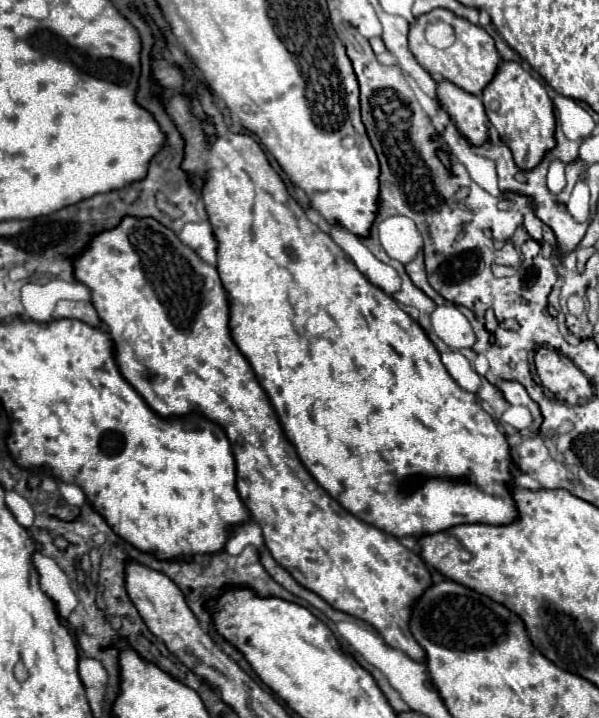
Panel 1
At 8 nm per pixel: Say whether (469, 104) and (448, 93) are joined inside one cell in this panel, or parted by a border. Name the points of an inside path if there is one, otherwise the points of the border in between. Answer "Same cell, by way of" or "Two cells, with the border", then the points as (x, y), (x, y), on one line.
Same cell, by way of (459, 97)

